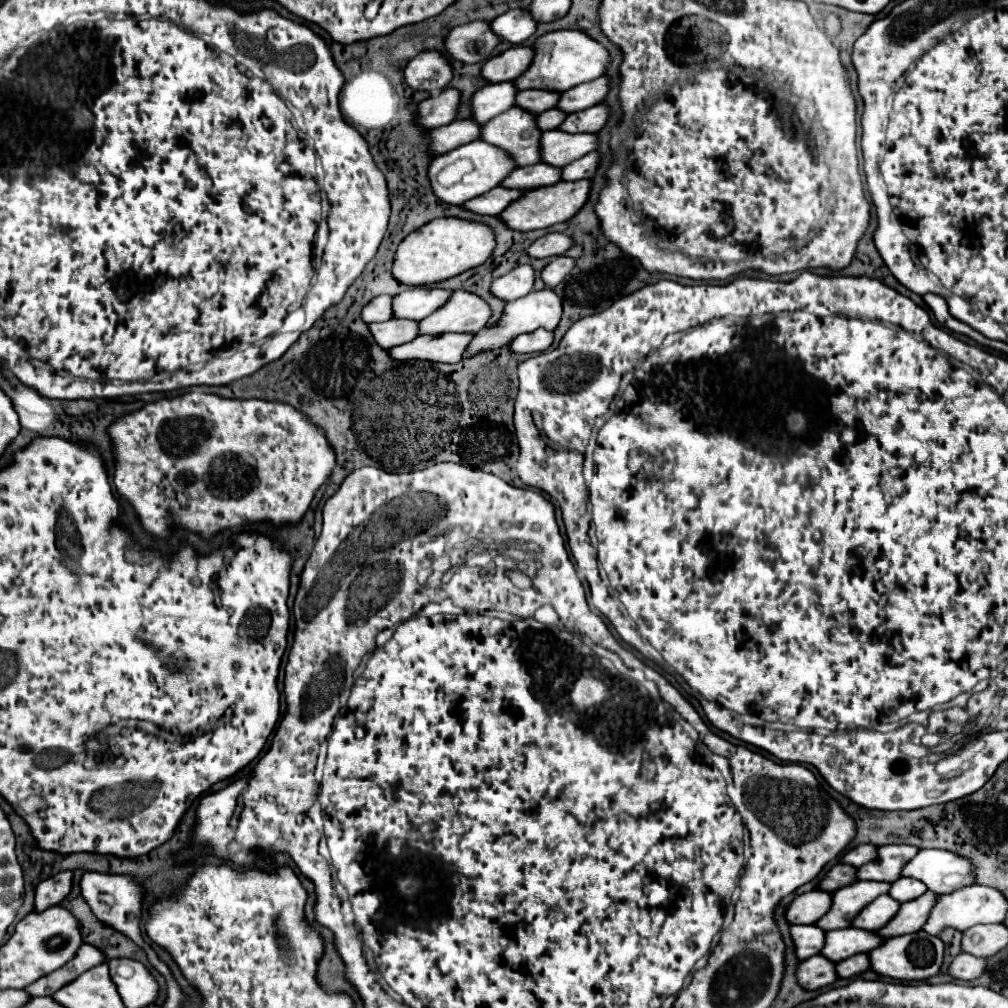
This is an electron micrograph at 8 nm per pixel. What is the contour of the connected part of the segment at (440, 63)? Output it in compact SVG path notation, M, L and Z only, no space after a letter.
M422 52L406 64L404 82L412 90L420 92L440 92L448 80L452 80L452 68L444 54L440 52Z

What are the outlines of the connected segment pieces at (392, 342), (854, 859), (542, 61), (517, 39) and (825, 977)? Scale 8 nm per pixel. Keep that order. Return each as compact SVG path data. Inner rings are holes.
M386 320L378 324L368 324L370 334L374 336L374 342L380 348L392 348L398 344L404 344L416 336L416 324L414 320Z
M862 844L862 846L856 846L852 850L848 850L840 862L844 864L850 864L854 868L860 868L862 864L870 862L872 858L876 858L876 848L872 848L870 844Z
M556 30L548 32L540 38L536 38L534 46L534 58L528 66L526 72L522 72L516 80L514 86L518 90L550 90L550 92L566 92L568 88L574 88L582 82L590 82L600 78L608 64L608 52L592 38L588 38L580 30Z
M520 8L508 10L506 14L496 16L490 22L490 30L502 42L510 42L510 44L522 44L524 40L528 40L536 32L536 26L538 24L532 20L532 16L528 16L528 12Z
M816 954L808 960L802 960L796 968L796 982L804 990L820 990L824 986L830 986L836 980L834 964L824 960L824 956Z

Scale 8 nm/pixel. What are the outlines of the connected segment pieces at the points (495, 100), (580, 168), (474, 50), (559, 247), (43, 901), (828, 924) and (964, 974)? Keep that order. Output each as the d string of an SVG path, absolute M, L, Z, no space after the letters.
M500 82L500 84L486 84L484 88L476 90L470 98L472 106L472 120L478 124L484 124L484 120L490 120L492 116L498 116L504 112L504 108L512 108L512 100L516 96L516 88L512 88L512 82Z
M590 152L588 156L564 166L560 174L562 174L562 180L566 180L566 182L592 178L596 172L596 166L598 166L598 152Z
M468 22L448 32L444 40L444 52L464 64L478 64L490 58L490 52L500 40L488 32L488 22Z
M554 232L554 234L546 234L546 236L538 238L524 252L530 258L552 258L552 256L564 254L564 250L568 250L570 246L572 246L572 238L570 236Z
M60 872L36 886L36 896L34 896L34 912L42 912L50 906L60 904L64 896L68 896L72 886L72 872Z
M852 882L832 892L830 910L816 922L816 926L824 932L848 928L852 924L852 918L856 918L856 914L874 898L886 894L888 888L888 882Z
M962 952L948 966L948 974L956 980L974 980L984 972L984 964L986 964L984 958L976 958Z

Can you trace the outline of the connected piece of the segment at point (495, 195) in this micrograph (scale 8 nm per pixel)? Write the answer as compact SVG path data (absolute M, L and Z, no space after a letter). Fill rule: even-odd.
M502 186L492 188L492 192L486 192L482 196L476 196L474 200L468 200L466 204L462 204L462 208L474 212L474 214L482 214L482 216L498 216L508 204L510 200L520 198L520 190L508 190Z

